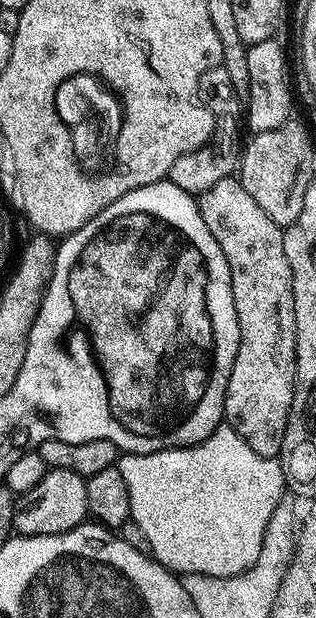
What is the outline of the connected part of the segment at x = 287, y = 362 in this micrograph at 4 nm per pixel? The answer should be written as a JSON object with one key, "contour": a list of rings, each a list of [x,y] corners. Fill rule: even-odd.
{"contour":[[[237,176],[220,179],[208,191],[197,194],[198,210],[212,231],[212,239],[220,243],[224,259],[228,259],[232,299],[236,307],[236,319],[240,327],[240,339],[236,359],[232,363],[232,375],[228,379],[226,398],[224,399],[225,424],[231,425],[256,451],[256,455],[278,457],[284,443],[284,431],[290,418],[290,408],[294,398],[294,372],[296,371],[296,315],[294,314],[294,296],[292,295],[292,271],[288,255],[284,255],[283,226],[272,223],[268,215],[256,204],[256,199],[244,191]]]}

